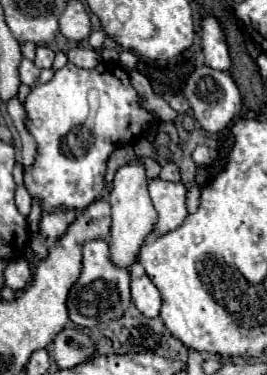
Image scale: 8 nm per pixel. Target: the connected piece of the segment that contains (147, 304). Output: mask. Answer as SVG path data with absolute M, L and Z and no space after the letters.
M148 275L132 279L132 301L146 317L156 317L160 313L160 291Z

